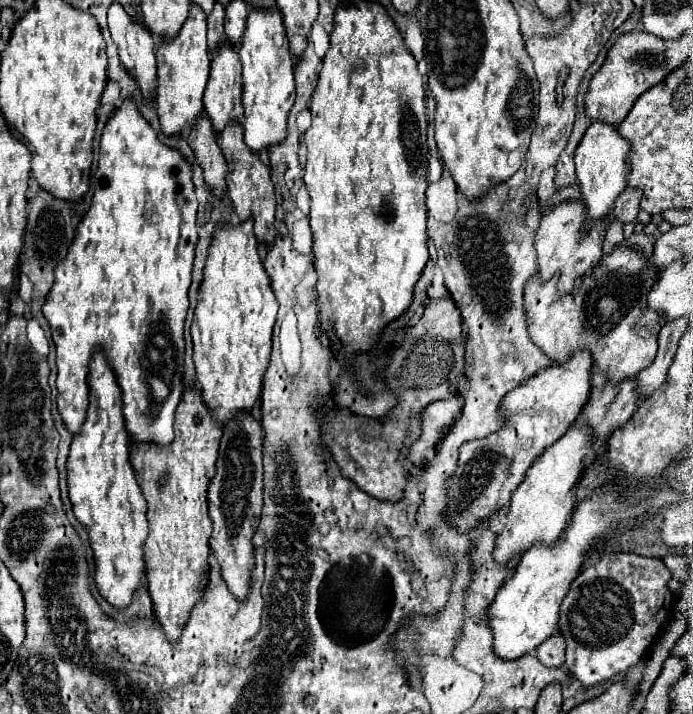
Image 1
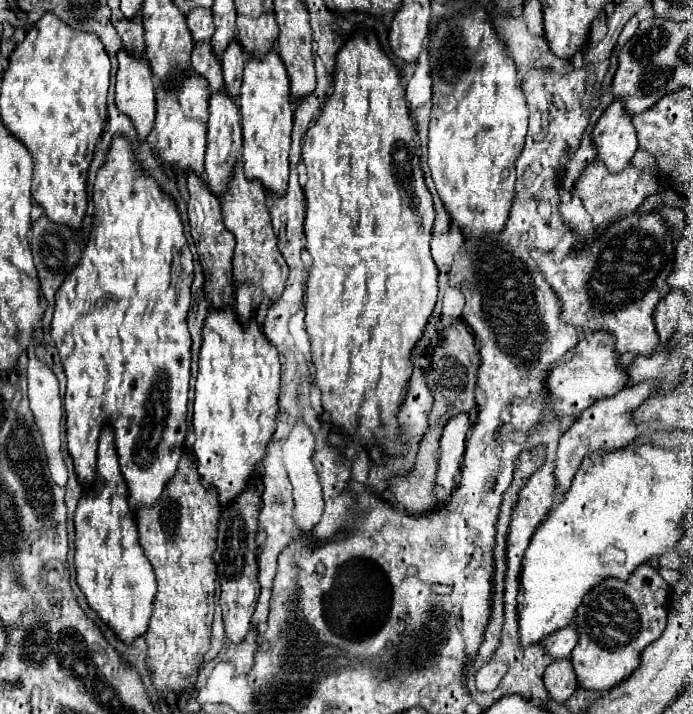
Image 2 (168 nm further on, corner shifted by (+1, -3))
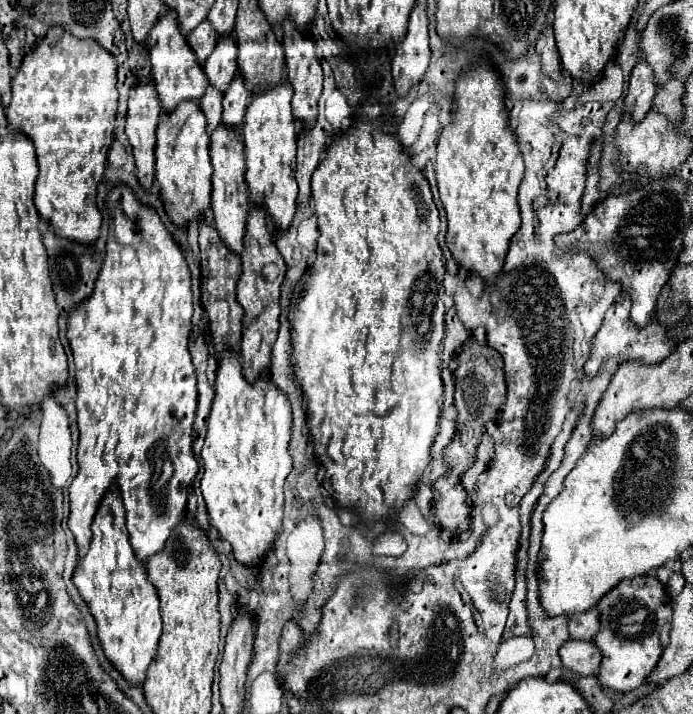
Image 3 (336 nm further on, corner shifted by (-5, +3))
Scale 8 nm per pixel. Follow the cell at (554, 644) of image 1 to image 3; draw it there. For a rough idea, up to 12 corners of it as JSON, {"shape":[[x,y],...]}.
{"shape":[[598,610],[570,616],[572,640],[592,640],[598,632]]}

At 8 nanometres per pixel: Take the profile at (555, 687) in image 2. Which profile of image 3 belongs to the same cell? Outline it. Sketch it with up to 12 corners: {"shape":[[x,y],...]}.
{"shape":[[566,640],[564,668],[584,678],[598,674],[602,656],[594,642]]}

